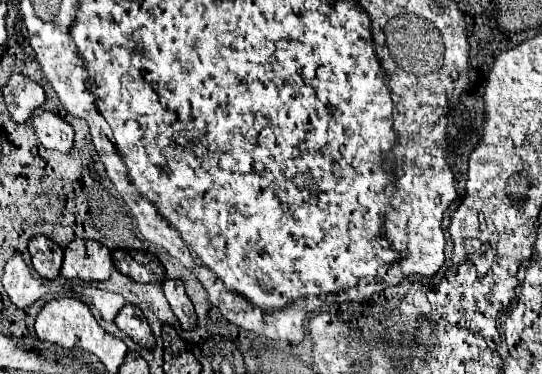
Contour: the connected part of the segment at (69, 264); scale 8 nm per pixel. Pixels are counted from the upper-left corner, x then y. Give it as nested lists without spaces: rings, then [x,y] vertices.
[[[77,238],[65,248],[61,276],[79,280],[107,280],[111,266],[111,252],[103,244]]]

